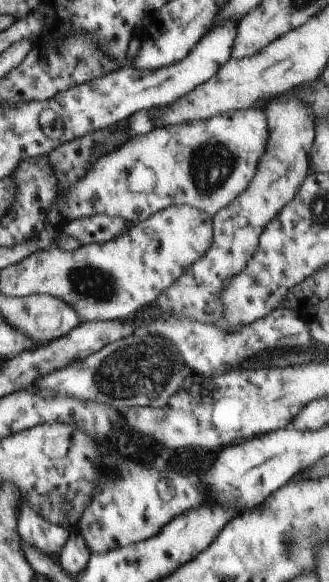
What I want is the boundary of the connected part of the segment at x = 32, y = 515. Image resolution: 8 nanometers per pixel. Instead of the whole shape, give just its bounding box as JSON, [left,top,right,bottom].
[17,504,69,558]

